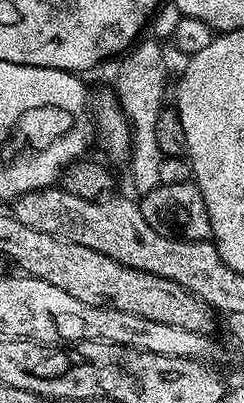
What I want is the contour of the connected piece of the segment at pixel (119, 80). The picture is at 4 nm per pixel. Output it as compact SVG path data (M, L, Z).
M153 41L136 44L122 61L113 85L114 94L130 123L130 158L129 169L117 191L120 198L140 201L151 189L161 185L159 181L160 166L164 159L162 149L156 140L156 124L159 113L165 106L165 85L169 74L165 67L164 48Z

